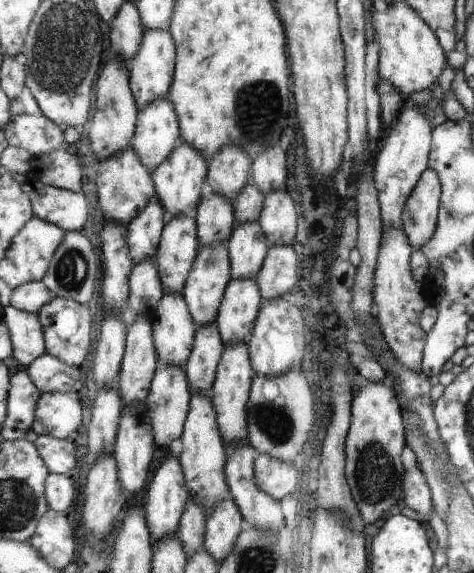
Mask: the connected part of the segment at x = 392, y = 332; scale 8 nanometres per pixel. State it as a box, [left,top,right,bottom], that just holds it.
[373,228,425,378]

